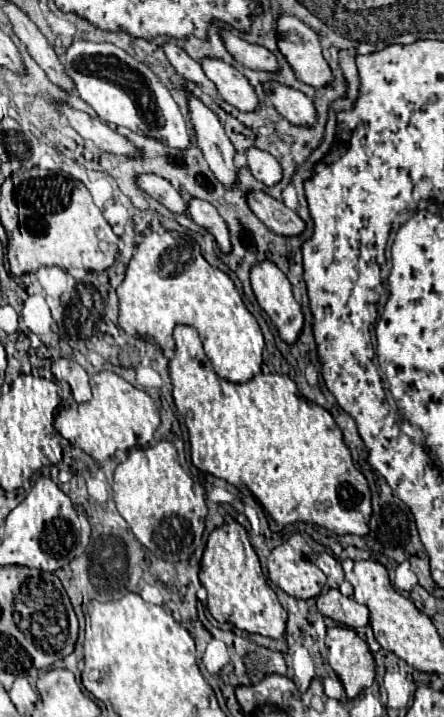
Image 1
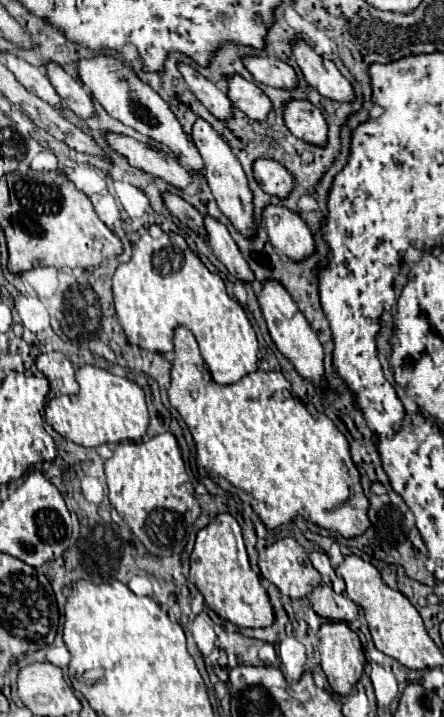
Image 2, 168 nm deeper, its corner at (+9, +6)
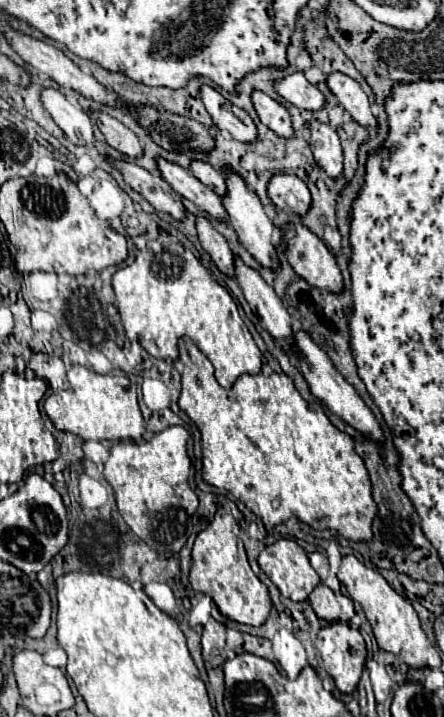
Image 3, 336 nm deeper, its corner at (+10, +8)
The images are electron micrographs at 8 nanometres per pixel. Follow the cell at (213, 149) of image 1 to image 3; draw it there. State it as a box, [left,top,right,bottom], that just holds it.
[222,166,278,268]

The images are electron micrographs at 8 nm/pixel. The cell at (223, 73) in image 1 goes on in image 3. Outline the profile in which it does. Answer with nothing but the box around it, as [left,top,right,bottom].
[252,90,292,138]

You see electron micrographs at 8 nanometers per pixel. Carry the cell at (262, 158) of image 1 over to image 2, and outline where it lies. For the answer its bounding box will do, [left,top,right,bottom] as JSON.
[253,160,293,200]

